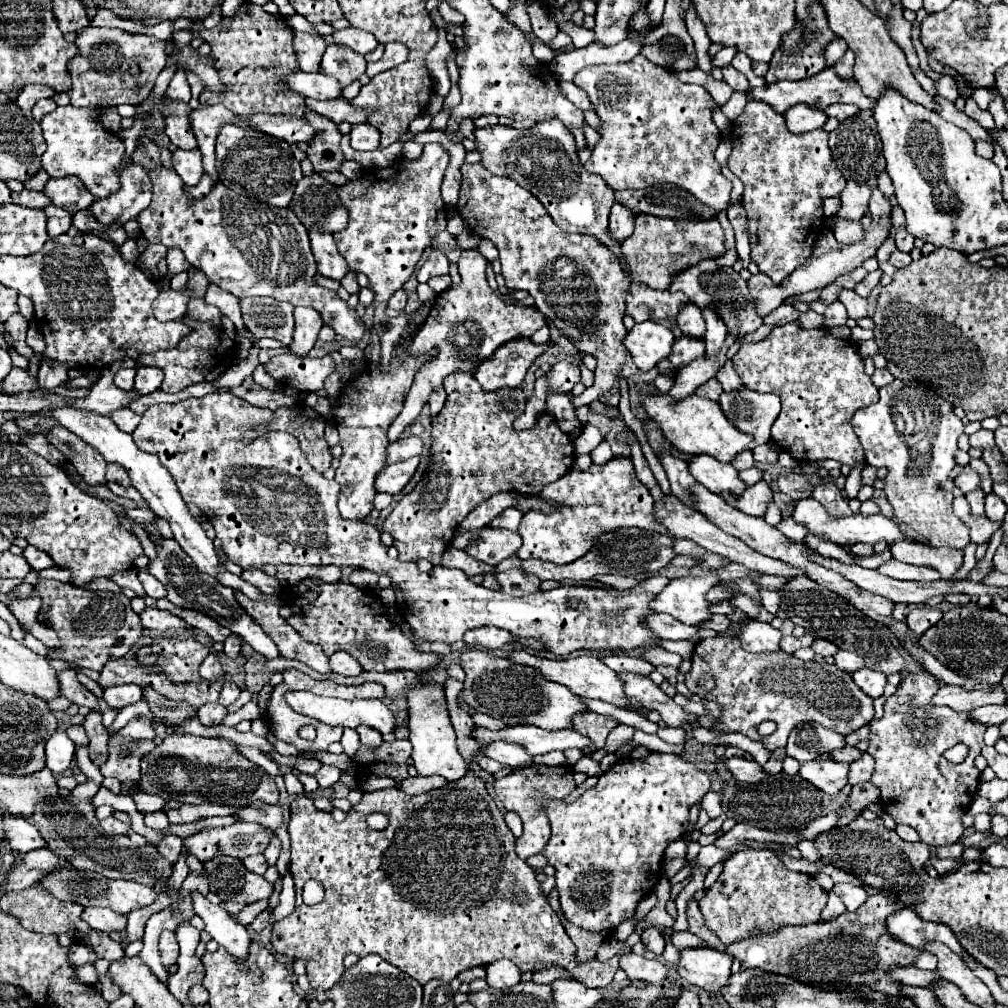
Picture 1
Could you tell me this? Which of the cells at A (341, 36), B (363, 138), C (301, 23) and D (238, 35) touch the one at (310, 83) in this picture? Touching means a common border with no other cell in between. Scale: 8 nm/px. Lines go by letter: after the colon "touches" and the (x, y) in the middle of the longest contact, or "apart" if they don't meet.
A: apart
B: apart
C: apart
D: touches (290, 87)

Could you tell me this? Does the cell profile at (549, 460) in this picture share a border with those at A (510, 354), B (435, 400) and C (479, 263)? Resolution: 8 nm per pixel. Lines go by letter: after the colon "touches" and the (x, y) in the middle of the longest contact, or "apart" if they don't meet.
A: touches (491, 390)
B: touches (444, 402)
C: touches (453, 372)

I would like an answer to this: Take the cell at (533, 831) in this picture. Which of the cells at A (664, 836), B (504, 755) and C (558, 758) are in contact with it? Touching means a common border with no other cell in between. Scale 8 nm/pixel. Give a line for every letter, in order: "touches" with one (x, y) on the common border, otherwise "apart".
A: touches (548, 819)
B: touches (523, 767)
C: touches (550, 765)

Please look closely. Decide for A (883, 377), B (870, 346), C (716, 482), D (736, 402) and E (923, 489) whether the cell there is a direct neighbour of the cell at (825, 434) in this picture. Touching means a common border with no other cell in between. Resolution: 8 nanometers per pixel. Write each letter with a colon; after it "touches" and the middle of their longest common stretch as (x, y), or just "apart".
A: touches (873, 382)
B: touches (858, 352)
C: apart
D: touches (779, 401)
E: touches (854, 430)

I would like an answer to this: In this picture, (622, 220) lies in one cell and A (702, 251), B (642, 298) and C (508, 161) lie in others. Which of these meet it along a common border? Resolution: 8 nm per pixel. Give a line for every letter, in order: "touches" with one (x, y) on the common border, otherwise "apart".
A: touches (632, 231)
B: apart
C: touches (607, 226)

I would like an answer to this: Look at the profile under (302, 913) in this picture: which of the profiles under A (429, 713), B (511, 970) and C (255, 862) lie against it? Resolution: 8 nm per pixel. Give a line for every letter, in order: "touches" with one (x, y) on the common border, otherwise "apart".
A: touches (460, 778)
B: touches (508, 960)
C: apart

